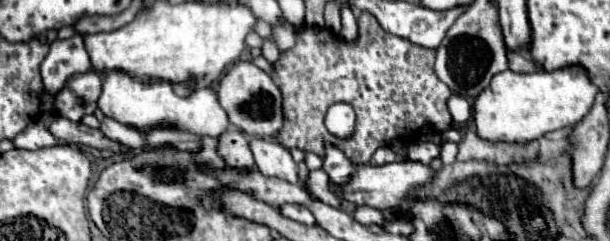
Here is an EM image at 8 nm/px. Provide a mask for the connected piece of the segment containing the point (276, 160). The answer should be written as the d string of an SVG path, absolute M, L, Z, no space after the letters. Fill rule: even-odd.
M251 138L249 148L253 152L257 170L261 174L281 178L291 184L299 182L299 168L293 162L293 158L285 146L281 146L279 142L267 140L267 138Z

